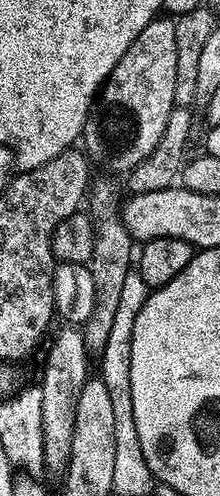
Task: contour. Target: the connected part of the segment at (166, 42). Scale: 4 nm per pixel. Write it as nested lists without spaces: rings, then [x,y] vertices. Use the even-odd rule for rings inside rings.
[[[169,17],[151,20],[123,53],[99,92],[95,110],[83,132],[83,147],[94,160],[102,159],[113,171],[128,173],[159,145],[178,102],[175,22]],[[85,143],[85,144],[84,144]],[[97,158],[97,159],[96,159]]]

